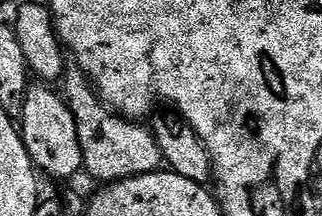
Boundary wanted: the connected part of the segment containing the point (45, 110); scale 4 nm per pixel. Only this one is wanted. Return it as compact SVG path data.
M35 82L28 87L21 117L21 135L29 158L44 177L67 180L84 171L83 141L77 134L77 122L71 107L56 89L55 93L51 88L54 87L47 82Z

